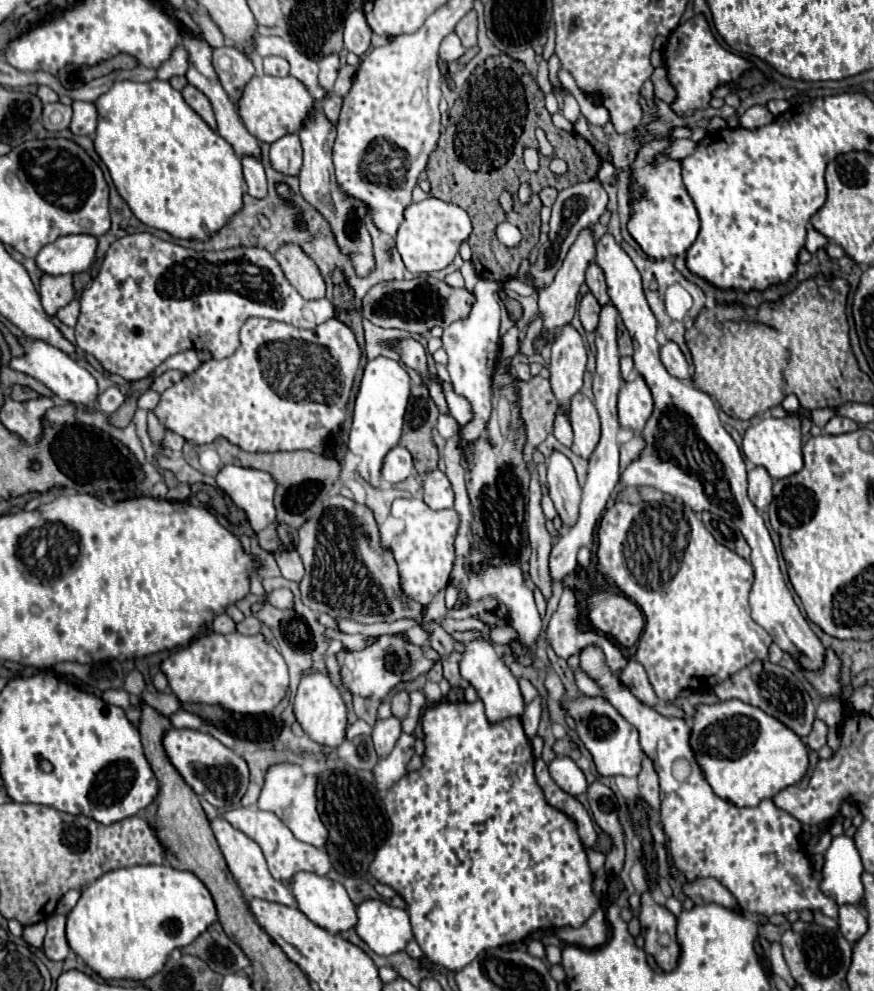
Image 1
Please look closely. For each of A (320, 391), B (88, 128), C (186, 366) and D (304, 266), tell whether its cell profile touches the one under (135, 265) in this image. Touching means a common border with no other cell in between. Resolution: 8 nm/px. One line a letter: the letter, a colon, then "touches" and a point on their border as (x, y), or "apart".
A: touches (269, 319)
B: apart
C: touches (173, 355)
D: touches (292, 285)

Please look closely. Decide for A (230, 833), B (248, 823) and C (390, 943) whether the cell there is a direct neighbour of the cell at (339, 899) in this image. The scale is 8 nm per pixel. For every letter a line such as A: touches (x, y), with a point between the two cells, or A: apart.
A: touches (292, 894)
B: touches (306, 871)
C: touches (356, 916)

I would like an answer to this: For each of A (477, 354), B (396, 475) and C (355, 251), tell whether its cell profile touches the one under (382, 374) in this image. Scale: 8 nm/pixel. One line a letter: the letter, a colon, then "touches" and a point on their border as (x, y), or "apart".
A: apart
B: touches (383, 462)
C: apart

